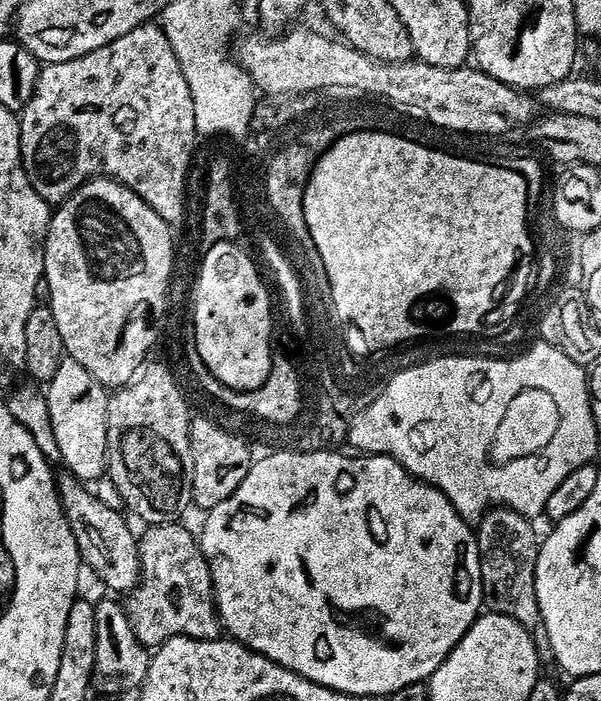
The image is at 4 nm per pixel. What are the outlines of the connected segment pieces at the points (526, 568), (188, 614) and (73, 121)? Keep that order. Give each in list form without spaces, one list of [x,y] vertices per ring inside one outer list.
[[[497,506],[489,508],[480,517],[474,531],[476,533],[476,546],[480,549],[480,573],[482,574],[484,604],[491,611],[506,613],[515,621],[518,621],[522,628],[530,634],[541,667],[548,670],[548,667],[551,669],[555,665],[555,660],[553,652],[550,650],[550,638],[547,637],[546,624],[542,621],[541,610],[538,607],[537,591],[534,589],[534,566],[537,565],[540,536],[536,534],[532,524],[533,521],[529,517],[520,515],[509,508]]]
[[[180,522],[154,524],[143,529],[138,536],[140,550],[140,582],[127,593],[128,621],[144,647],[155,650],[175,636],[189,636],[195,640],[215,640],[221,635],[220,618],[216,615],[216,599],[212,596],[212,579],[201,545]]]
[[[149,22],[140,25],[139,28],[130,30],[128,34],[122,34],[120,38],[114,38],[112,42],[99,48],[98,50],[90,50],[90,54],[82,54],[78,58],[74,58],[70,62],[54,62],[53,64],[45,64],[40,69],[34,92],[23,108],[19,109],[18,119],[20,121],[20,157],[22,158],[22,166],[26,170],[26,178],[30,178],[30,186],[34,186],[34,190],[38,190],[41,198],[48,203],[49,206],[59,206],[67,196],[71,196],[77,188],[83,186],[87,180],[92,180],[96,176],[105,175],[109,180],[117,180],[122,186],[126,186],[130,190],[134,190],[134,194],[138,194],[138,198],[142,198],[146,202],[146,206],[150,206],[150,210],[154,210],[154,214],[158,214],[158,218],[162,218],[162,222],[166,222],[169,226],[177,226],[184,220],[184,187],[188,184],[188,167],[192,164],[192,151],[196,148],[196,140],[198,141],[198,133],[194,126],[194,98],[190,98],[190,86],[186,82],[186,78],[182,74],[182,66],[178,62],[178,58],[174,54],[174,50],[170,46],[170,42],[166,38],[163,27],[159,23]]]

